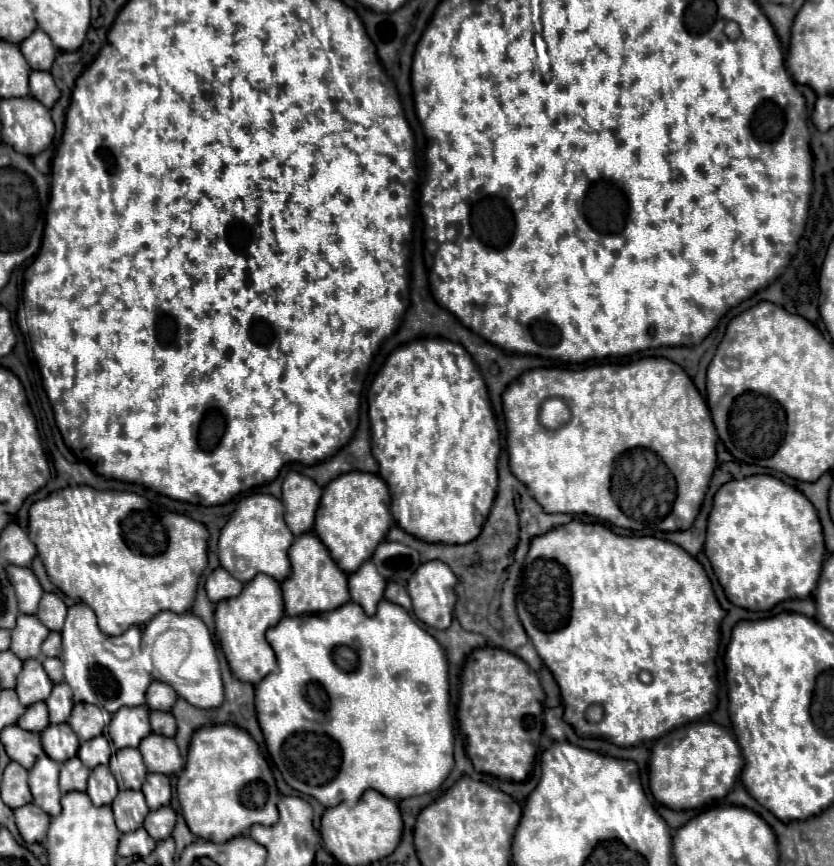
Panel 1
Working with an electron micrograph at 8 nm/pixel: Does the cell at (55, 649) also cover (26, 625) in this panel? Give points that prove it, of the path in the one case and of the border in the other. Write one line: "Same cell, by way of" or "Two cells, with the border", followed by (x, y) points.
Two cells, with the border (42, 657), (41, 646), (42, 643), (47, 639), (47, 636), (50, 634), (50, 631)

